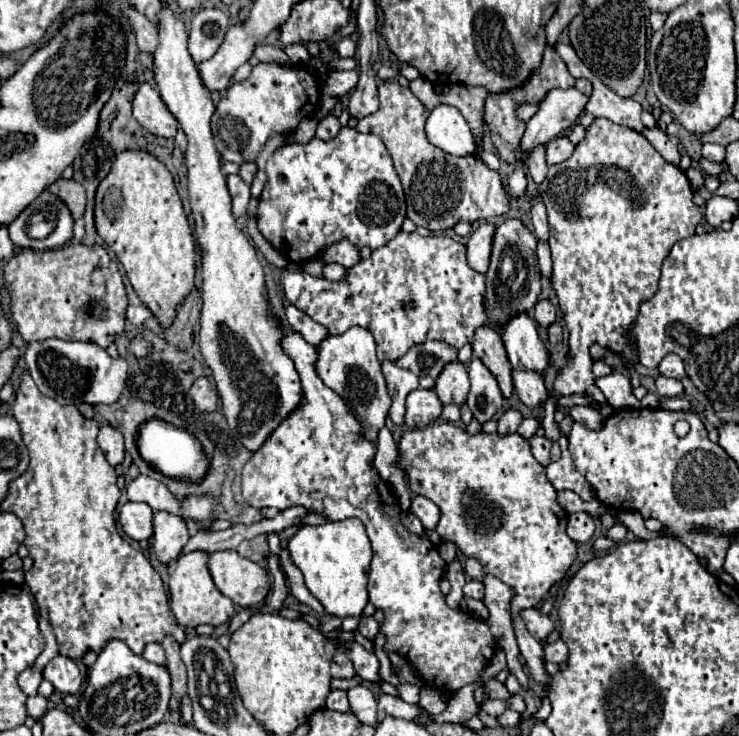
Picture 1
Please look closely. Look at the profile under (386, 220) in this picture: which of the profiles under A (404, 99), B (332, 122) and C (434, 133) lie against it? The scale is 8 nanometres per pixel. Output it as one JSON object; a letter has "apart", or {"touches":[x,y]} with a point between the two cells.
{"A":{"touches":[392,163]},"B":{"touches":[329,137]},"C":"apart"}

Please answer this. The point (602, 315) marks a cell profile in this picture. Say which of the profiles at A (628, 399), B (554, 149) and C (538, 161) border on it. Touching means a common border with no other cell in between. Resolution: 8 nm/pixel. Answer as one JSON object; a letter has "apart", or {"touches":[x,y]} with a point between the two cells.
{"A":{"touches":[603,395]},"B":{"touches":[565,160]},"C":{"touches":[545,176]}}

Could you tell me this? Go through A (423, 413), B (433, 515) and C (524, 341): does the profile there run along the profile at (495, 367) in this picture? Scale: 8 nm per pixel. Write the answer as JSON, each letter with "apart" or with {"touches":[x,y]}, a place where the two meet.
{"A":"apart","B":"apart","C":{"touches":[504,347]}}

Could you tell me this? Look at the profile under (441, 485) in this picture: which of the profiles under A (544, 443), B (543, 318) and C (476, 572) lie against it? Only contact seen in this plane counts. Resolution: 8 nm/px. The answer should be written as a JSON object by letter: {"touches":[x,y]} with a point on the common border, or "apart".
{"A":{"touches":[534,456]},"B":"apart","C":{"touches":[479,563]}}

